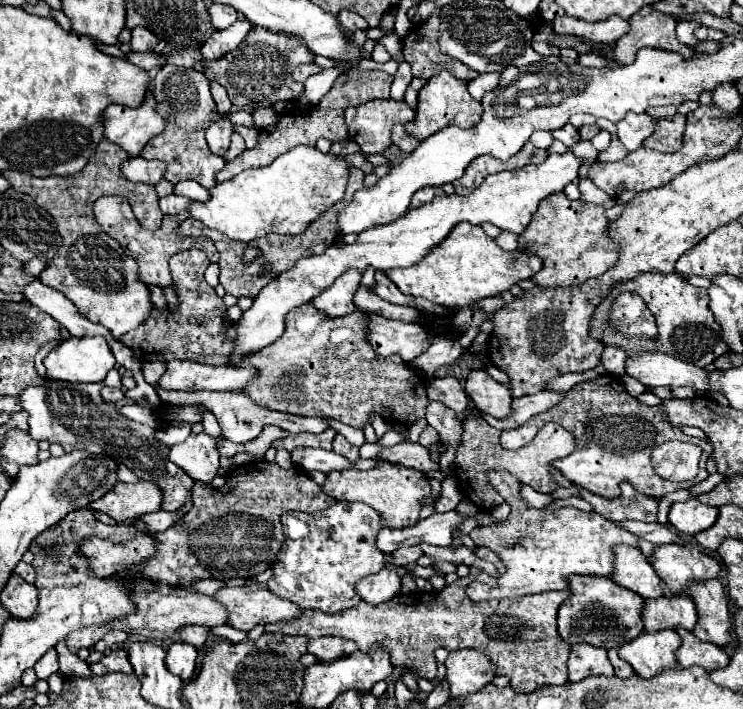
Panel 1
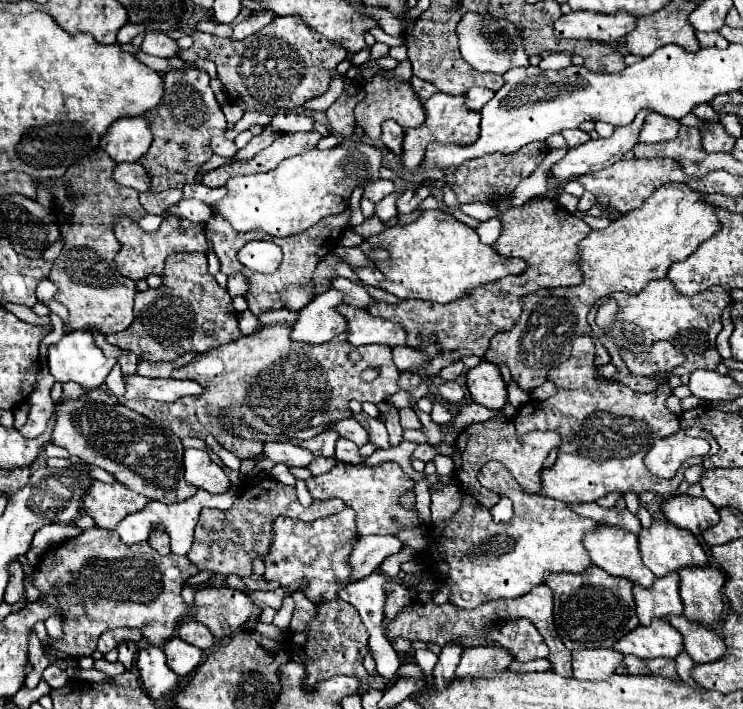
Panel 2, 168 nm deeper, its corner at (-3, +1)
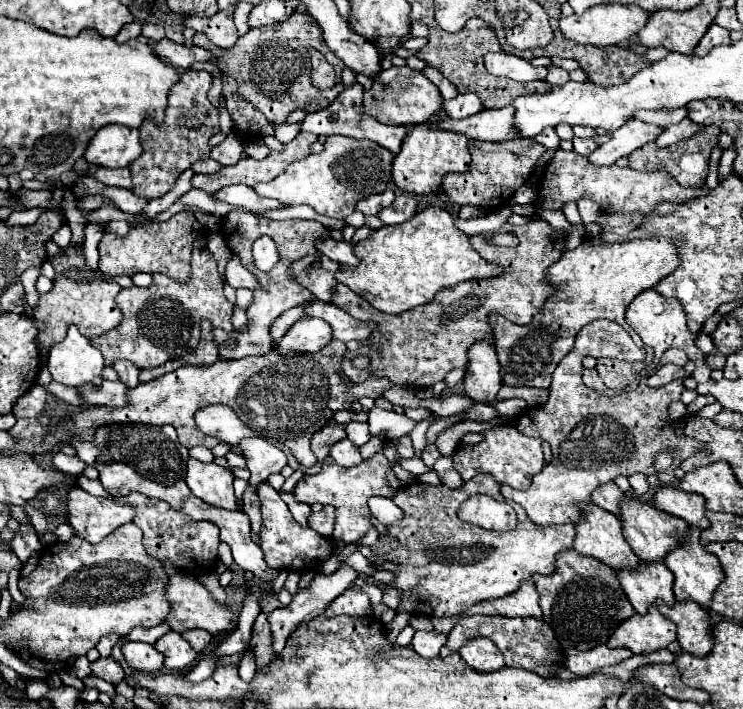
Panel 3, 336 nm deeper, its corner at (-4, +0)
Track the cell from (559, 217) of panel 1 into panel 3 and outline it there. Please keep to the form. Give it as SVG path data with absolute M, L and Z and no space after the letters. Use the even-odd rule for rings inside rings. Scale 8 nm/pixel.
M529 219L521 227L513 227L505 223L501 231L511 231L517 235L519 245L517 247L495 247L489 237L485 235L473 235L471 245L483 255L483 259L493 261L503 267L503 275L495 279L479 279L479 281L467 281L459 283L451 289L439 291L439 295L427 303L419 305L415 309L407 309L403 313L391 315L391 313L379 313L367 299L359 297L359 293L351 291L345 285L337 285L335 295L331 299L333 305L347 311L351 317L359 321L373 321L377 325L375 333L367 339L367 343L373 343L381 349L381 353L369 351L369 347L361 347L357 351L347 351L343 359L343 373L353 383L361 383L367 379L369 371L381 373L381 377L389 377L395 385L403 387L433 387L437 381L445 379L445 375L455 367L467 365L467 351L475 341L495 341L493 329L487 321L489 313L499 313L505 319L509 319L515 325L527 325L535 315L541 311L545 299L557 291L553 283L547 281L545 269L559 261L559 257L565 251L565 235L555 231L547 221L543 219ZM357 355L369 357L369 369L357 369L353 367L353 359Z

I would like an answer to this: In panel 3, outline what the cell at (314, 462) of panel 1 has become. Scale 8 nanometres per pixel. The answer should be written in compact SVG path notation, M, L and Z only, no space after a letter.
M263 437L243 439L239 443L239 447L245 455L247 469L251 471L249 485L253 489L257 489L259 483L265 483L269 475L281 473L281 469L287 465L287 455Z

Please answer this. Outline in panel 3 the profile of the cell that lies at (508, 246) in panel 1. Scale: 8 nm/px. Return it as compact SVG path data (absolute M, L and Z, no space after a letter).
M505 207L501 211L489 213L489 215L479 217L479 219L467 219L467 221L457 219L455 225L457 225L457 229L461 229L467 235L491 235L503 227L503 223L507 221L509 215L511 215L511 209Z

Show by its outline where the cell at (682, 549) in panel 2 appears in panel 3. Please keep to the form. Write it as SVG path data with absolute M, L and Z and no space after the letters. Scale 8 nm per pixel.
M629 497L621 503L621 515L619 521L623 525L623 535L627 537L627 543L631 545L633 553L643 561L643 563L657 563L663 561L667 557L667 553L671 553L673 549L677 549L679 545L683 545L687 541L687 531L689 525L679 519L673 517L669 513L663 513L647 503L637 501L635 497Z

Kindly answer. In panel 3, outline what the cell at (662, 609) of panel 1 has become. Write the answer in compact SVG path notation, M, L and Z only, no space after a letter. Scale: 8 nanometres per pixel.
M641 563L635 571L619 571L619 581L627 599L639 615L647 613L649 605L663 601L665 605L675 605L673 595L673 573L665 563Z

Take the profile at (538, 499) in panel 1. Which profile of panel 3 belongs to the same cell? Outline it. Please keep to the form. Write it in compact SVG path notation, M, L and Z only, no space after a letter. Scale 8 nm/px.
M609 482L600 485L592 493L591 500L595 505L607 509L609 513L619 515L619 501L625 501L625 493L614 482Z

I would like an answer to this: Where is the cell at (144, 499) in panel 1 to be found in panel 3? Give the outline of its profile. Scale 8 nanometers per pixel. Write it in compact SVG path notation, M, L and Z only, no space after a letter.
M81 487L69 491L67 521L75 533L89 543L103 541L117 527L133 521L133 517L133 505L123 505L113 497L87 495Z

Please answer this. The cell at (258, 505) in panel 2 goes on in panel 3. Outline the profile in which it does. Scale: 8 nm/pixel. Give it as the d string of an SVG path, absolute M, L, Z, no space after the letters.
M325 505L319 513L311 513L307 521L309 521L311 529L319 531L325 537L331 537L333 525L335 525L335 507L333 505Z

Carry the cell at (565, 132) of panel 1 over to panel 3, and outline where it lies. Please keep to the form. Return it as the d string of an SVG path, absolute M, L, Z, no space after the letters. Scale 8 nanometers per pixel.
M573 137L573 149L575 149L579 155L587 157L591 151L597 149L597 143L595 143L593 139L577 139L577 137Z

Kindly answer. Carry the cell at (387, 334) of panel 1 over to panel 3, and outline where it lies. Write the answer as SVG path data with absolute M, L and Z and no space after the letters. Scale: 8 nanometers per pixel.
M313 301L305 315L309 317L321 317L323 321L327 321L333 329L333 337L343 341L343 343L349 343L349 341L365 341L371 337L371 333L377 329L375 323L365 323L365 321L359 321L359 319L351 319L343 309L335 307L335 305L329 305L329 303L323 303L323 301Z

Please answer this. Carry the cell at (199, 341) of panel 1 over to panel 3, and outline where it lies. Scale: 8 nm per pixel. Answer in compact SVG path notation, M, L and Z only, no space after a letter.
M195 243L191 279L187 283L179 283L173 277L155 273L149 287L121 289L115 301L123 313L121 325L101 337L91 339L91 345L103 353L105 365L113 365L117 359L129 359L139 369L151 369L171 359L179 359L199 345L203 319L211 321L215 329L233 331L231 315L235 307L227 301L217 273L217 263L203 243Z

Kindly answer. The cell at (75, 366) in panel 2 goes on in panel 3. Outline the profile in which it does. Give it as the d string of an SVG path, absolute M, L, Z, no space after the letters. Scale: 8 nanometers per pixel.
M75 325L69 327L67 337L61 343L55 343L49 351L47 369L53 381L63 385L99 385L103 381L101 369L105 367L103 355L95 349L87 337L79 333Z

